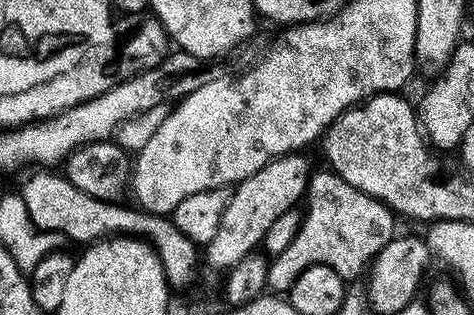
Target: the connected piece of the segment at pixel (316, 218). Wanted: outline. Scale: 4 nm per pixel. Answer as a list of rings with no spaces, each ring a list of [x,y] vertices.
[[[333,170],[315,171],[304,195],[302,225],[292,238],[292,246],[269,261],[270,269],[266,279],[267,289],[274,294],[289,293],[290,287],[308,270],[308,266],[323,264],[347,282],[354,282],[358,275],[365,273],[377,255],[396,235],[394,229],[395,213],[382,201],[348,186]]]

